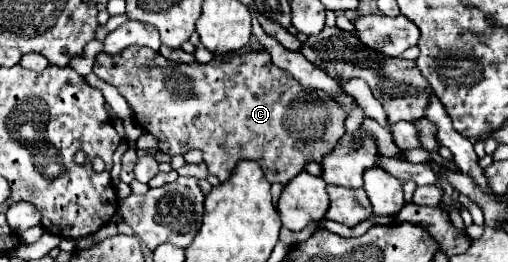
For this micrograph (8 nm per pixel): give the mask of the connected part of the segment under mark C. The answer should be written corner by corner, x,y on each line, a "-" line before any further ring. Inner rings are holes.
134,45
116,55
104,51
98,53
94,73
102,81
114,85
126,97
138,125
158,137
160,149
164,153
184,155
190,149
200,149
204,153
208,171
220,181
228,181
240,161
252,159
262,167
268,183
288,183
304,169
308,161
320,163
320,159
332,151
332,147
344,135
346,113
326,93
304,89
290,73
270,63
270,55
262,49
230,59
220,59
220,63
212,61
206,65
184,65
172,63
148,47
-
174,81
186,81
188,89
174,89
-
316,113
322,119
318,125
324,125
324,133
308,133
310,127
316,127

